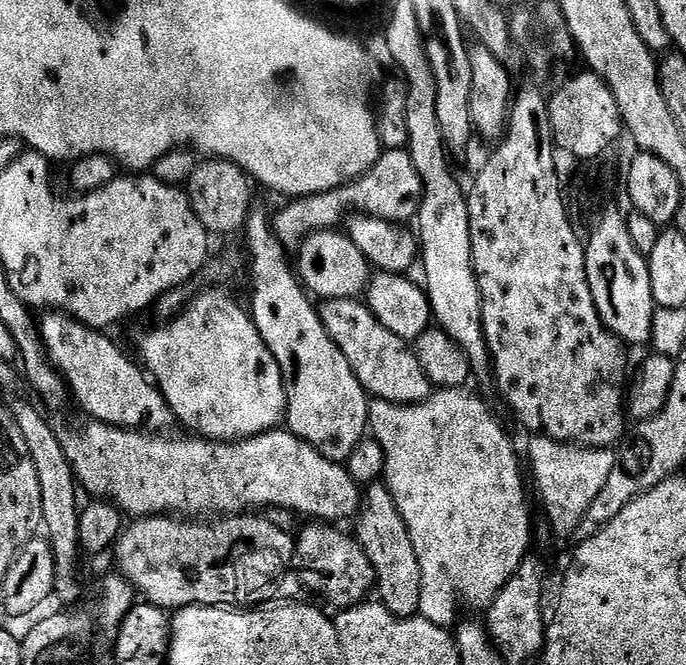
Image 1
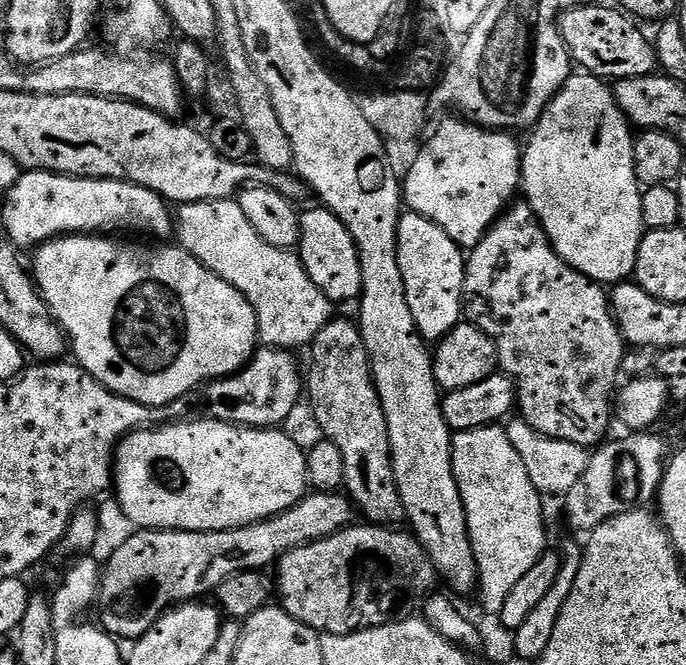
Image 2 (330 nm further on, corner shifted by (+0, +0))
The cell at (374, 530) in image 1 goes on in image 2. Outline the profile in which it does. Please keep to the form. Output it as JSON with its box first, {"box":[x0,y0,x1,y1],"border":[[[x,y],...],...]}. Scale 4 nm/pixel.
{"box":[306,318,405,526],"border":[[[329,318],[326,326],[318,330],[312,339],[308,356],[308,372],[306,368],[306,400],[312,403],[312,416],[321,428],[323,439],[334,442],[338,450],[342,450],[342,462],[346,466],[344,488],[353,505],[364,515],[369,524],[396,526],[405,519],[402,498],[398,494],[398,486],[394,478],[392,451],[390,450],[390,430],[386,426],[386,414],[382,410],[382,402],[378,398],[376,383],[372,377],[372,363],[366,350],[366,342],[360,333],[360,325],[355,319],[336,320]]]}

